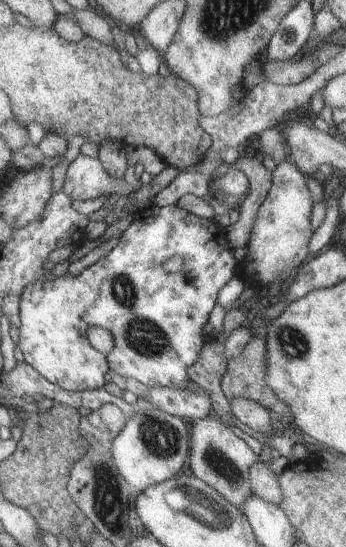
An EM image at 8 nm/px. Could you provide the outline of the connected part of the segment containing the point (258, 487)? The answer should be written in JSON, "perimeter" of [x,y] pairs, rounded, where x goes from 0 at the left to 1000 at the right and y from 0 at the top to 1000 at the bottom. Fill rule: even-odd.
{"perimeter":[[[746,843],[720,857],[725,896],[734,905],[775,920],[806,925],[818,910],[818,898],[803,868],[786,863],[772,848]]]}

